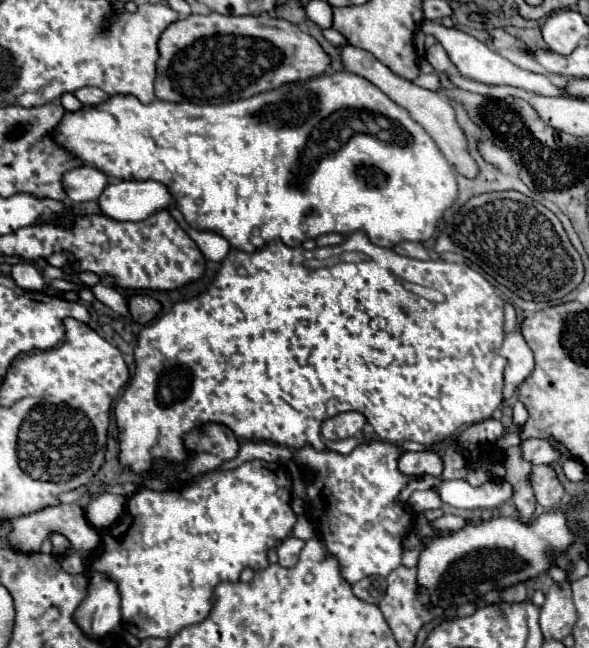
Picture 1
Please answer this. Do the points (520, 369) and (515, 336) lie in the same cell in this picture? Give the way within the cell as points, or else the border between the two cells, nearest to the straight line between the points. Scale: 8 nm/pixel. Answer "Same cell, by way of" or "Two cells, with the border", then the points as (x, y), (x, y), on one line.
Same cell, by way of (523, 353)

